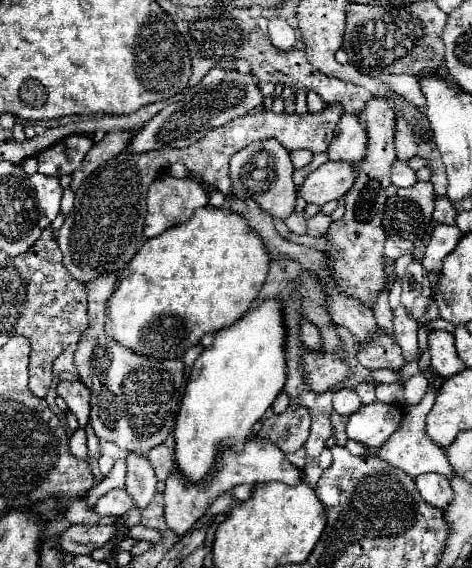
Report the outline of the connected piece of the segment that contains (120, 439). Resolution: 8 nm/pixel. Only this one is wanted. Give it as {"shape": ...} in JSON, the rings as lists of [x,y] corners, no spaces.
{"shape":[[[117,273],[101,275],[101,279],[93,279],[93,283],[85,283],[87,299],[89,299],[89,327],[81,335],[75,351],[75,365],[79,379],[91,391],[91,427],[103,441],[113,441],[117,447],[127,449],[131,453],[147,453],[149,449],[167,441],[173,431],[173,423],[177,421],[177,401],[181,401],[183,391],[183,361],[167,361],[167,359],[149,359],[141,357],[119,343],[113,343],[109,335],[105,335],[105,307],[117,283]]]}

